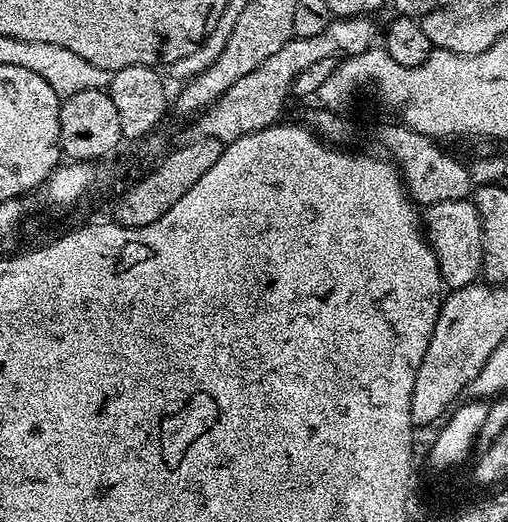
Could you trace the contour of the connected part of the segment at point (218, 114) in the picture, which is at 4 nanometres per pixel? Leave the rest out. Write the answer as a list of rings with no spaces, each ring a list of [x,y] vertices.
[[[367,16],[362,18],[335,18],[327,25],[325,32],[321,32],[321,36],[290,38],[278,52],[273,52],[273,56],[269,56],[269,60],[265,60],[265,64],[257,64],[257,68],[253,68],[253,72],[241,76],[241,80],[237,80],[237,84],[233,84],[210,108],[194,119],[194,137],[212,138],[213,140],[221,140],[226,144],[237,140],[241,136],[249,136],[253,132],[276,125],[282,119],[279,117],[282,116],[283,105],[286,104],[287,98],[289,99],[291,94],[291,85],[295,83],[297,76],[301,76],[301,72],[305,72],[305,68],[317,64],[317,60],[325,60],[326,58],[342,60],[372,49],[374,42],[371,41],[374,38],[376,41],[377,30],[375,34],[375,26],[371,21],[372,19]]]

